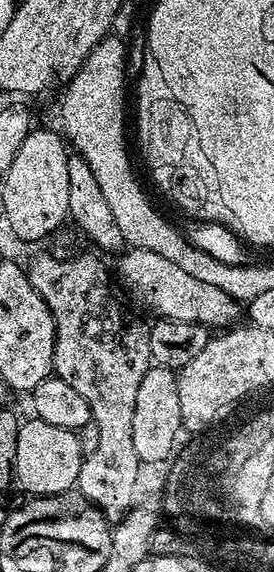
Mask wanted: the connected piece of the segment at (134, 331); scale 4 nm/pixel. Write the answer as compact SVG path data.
M38 254L28 265L32 288L48 304L54 317L54 327L58 343L54 349L54 374L60 380L72 384L84 400L88 400L90 416L100 428L100 441L96 452L85 455L80 464L80 476L76 487L77 493L83 494L89 502L101 510L106 521L117 524L130 513L135 505L140 485L137 474L140 467L136 456L136 447L132 440L132 415L136 409L136 392L144 372L152 365L150 357L150 326L142 323L130 310L122 307L122 302L106 285L112 282L112 274L98 258L85 258L78 254L75 258L57 258L54 254Z

